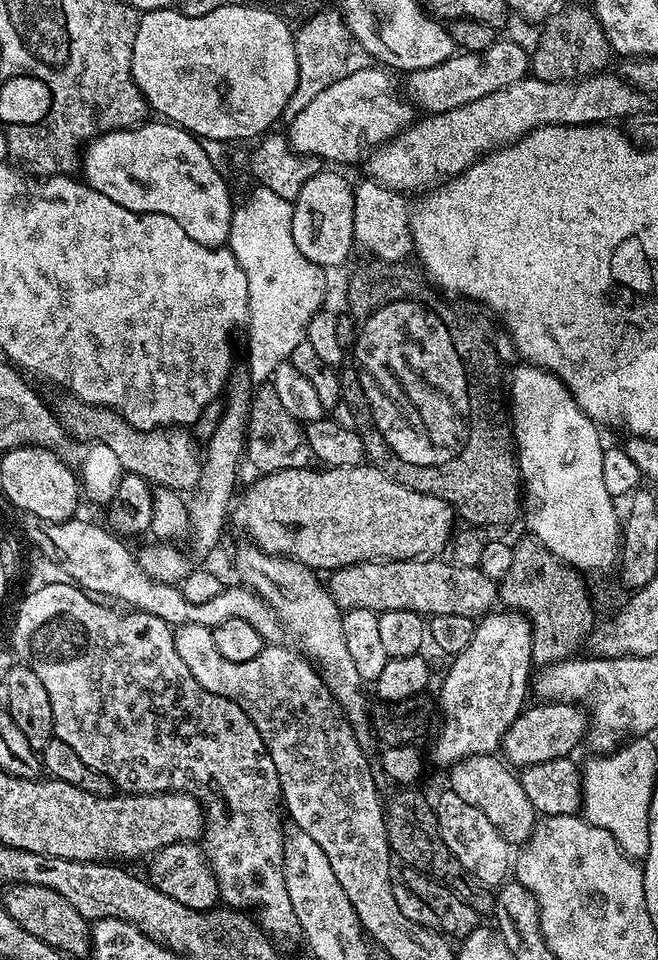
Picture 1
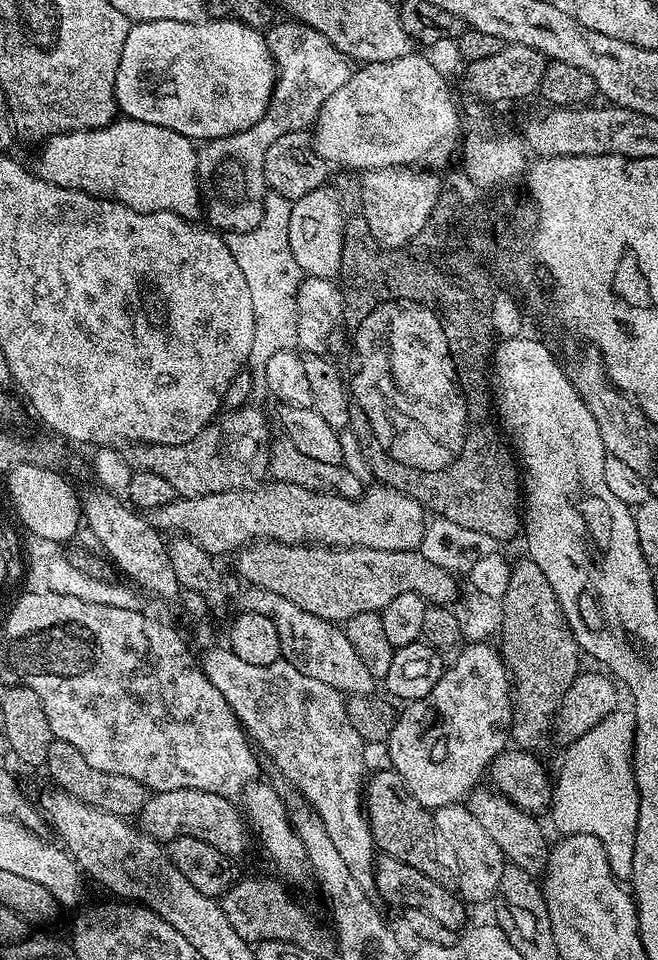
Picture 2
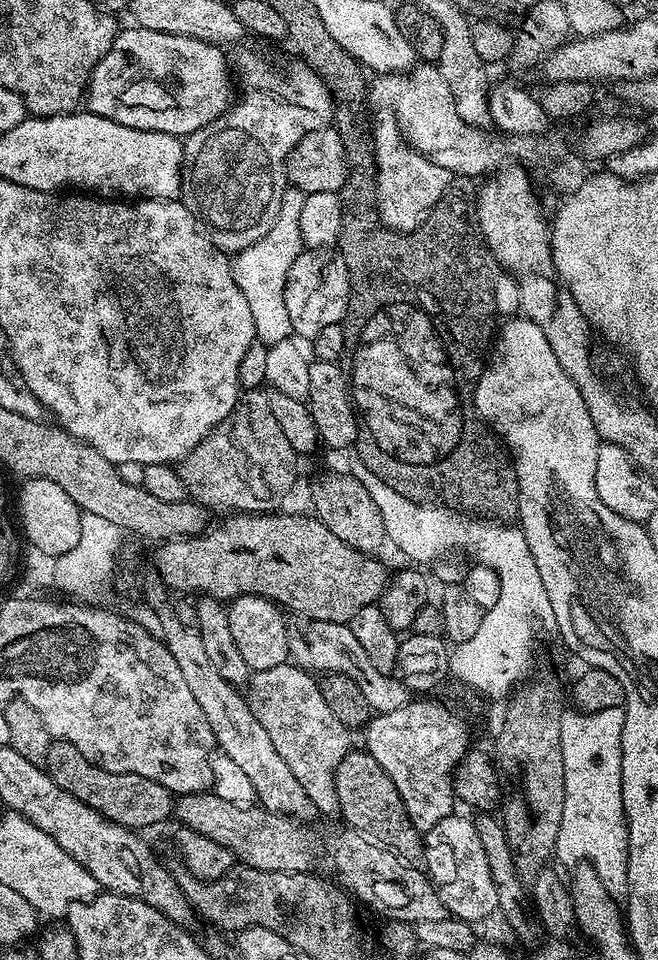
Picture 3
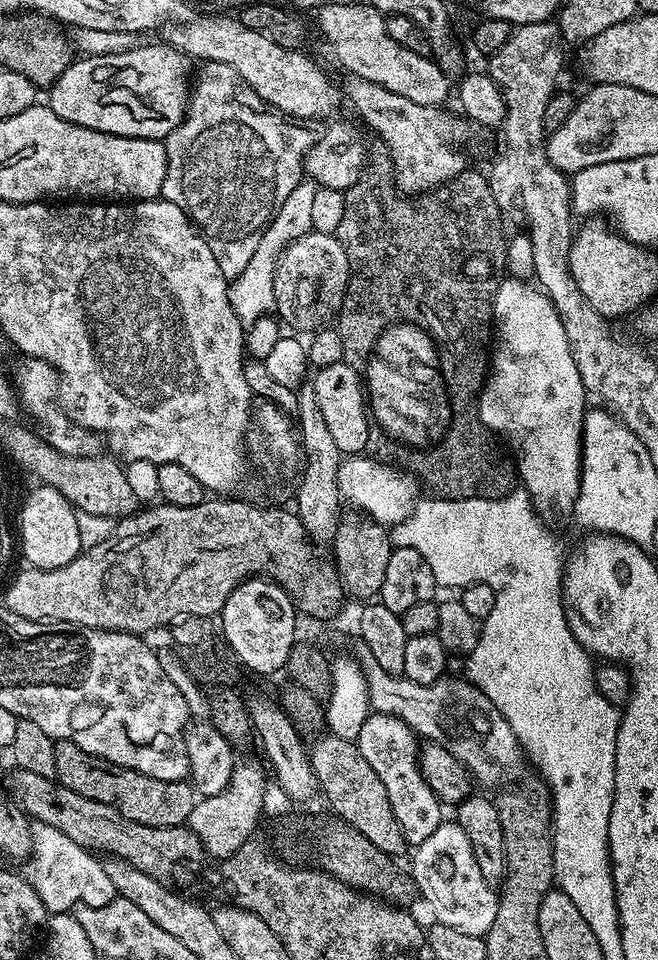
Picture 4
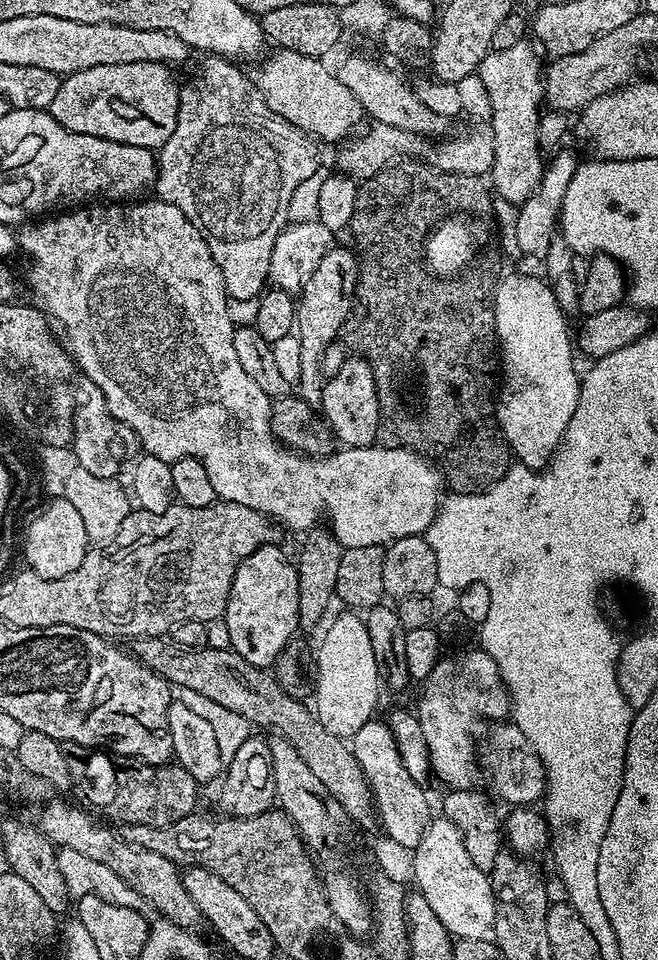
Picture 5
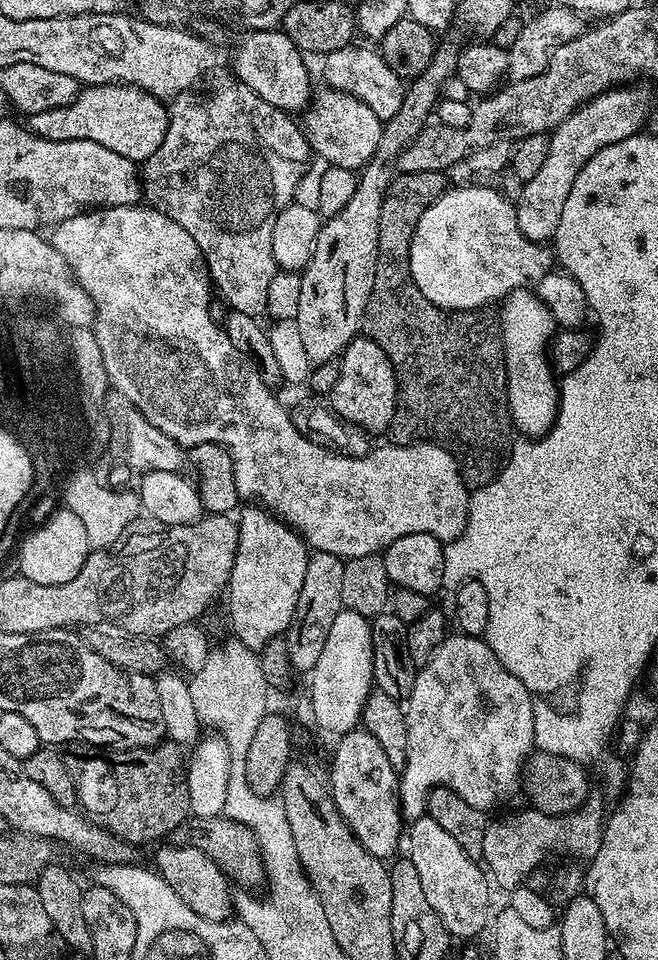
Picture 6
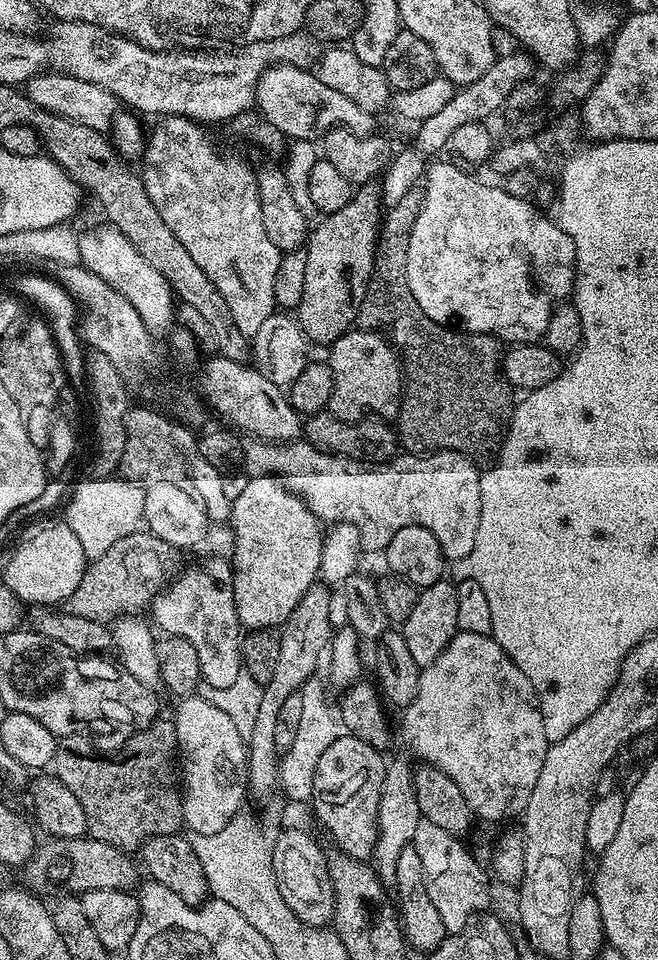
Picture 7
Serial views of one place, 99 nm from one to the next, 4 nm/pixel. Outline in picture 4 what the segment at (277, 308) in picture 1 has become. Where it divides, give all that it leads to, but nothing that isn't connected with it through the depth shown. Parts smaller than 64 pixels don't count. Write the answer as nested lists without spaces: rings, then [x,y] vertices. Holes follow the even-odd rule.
[[[305,178],[298,182],[298,186],[294,186],[294,190],[290,190],[286,202],[282,202],[282,210],[278,210],[270,226],[262,233],[262,242],[258,242],[258,250],[254,250],[254,258],[250,258],[242,274],[229,283],[230,306],[245,326],[253,324],[258,318],[269,315],[275,309],[274,270],[278,266],[278,258],[284,252],[284,247],[313,231],[312,211],[317,187],[315,182]]]

